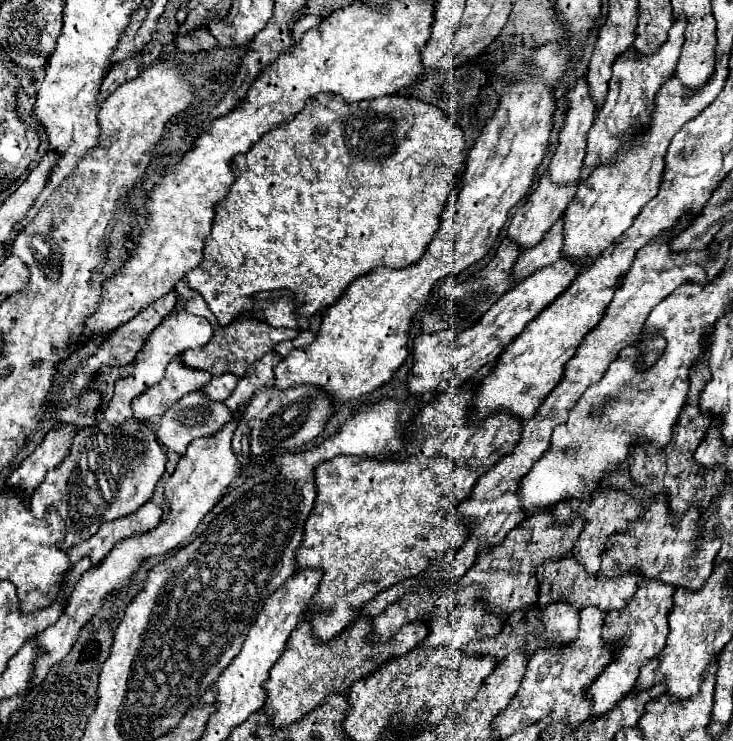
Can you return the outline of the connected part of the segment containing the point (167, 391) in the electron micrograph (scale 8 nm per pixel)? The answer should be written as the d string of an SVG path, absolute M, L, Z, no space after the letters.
M177 356L165 370L163 380L133 400L133 416L139 422L153 422L183 396L201 390L211 380L209 372L183 366Z

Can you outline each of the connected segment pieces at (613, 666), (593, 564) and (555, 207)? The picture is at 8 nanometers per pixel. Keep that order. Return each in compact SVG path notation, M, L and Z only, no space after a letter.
M643 578L635 594L627 600L627 606L623 606L621 610L611 610L605 618L603 640L609 646L615 646L615 660L597 676L587 692L593 700L593 716L605 714L627 692L631 692L639 678L639 668L655 658L661 652L663 644L667 644L667 612L671 612L673 594L673 584L663 584L655 578Z
M613 494L613 496L595 496L591 502L571 502L571 510L579 516L585 518L585 530L579 534L575 546L573 546L573 556L585 566L587 572L593 572L597 574L599 568L601 568L601 556L605 554L605 544L607 544L607 538L613 534L613 532L623 532L629 528L629 522L637 520L643 512L643 506L641 502L637 502L635 498L631 496L621 496L621 494Z
M547 170L543 172L543 176L539 178L537 188L529 194L527 202L515 212L509 228L507 228L507 236L515 236L515 242L519 244L519 250L529 250L533 246L537 246L545 232L559 220L559 216L563 216L563 208L567 208L567 200L571 200L571 196L575 196L575 184L555 184L551 182L551 178L547 176Z

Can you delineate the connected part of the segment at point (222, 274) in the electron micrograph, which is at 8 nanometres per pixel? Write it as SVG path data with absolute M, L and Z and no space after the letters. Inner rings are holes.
M317 94L291 122L279 124L247 154L233 160L235 182L217 206L203 262L187 272L187 286L203 296L221 326L252 316L273 328L307 330L309 318L335 304L353 280L379 266L401 270L425 254L449 194L461 186L463 150L461 128L453 126L439 108L421 100L389 94L345 104L339 96ZM267 290L291 290L293 298L271 299L263 307L253 297Z

